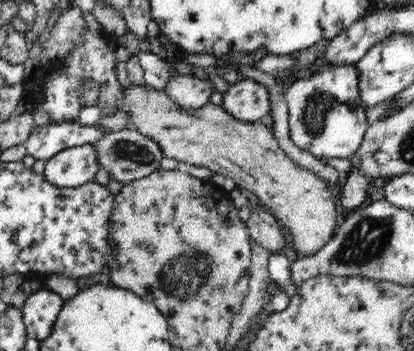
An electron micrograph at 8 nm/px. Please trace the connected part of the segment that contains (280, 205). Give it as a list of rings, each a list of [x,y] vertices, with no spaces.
[[[131,86],[125,89],[125,94],[120,112],[130,112],[132,128],[156,141],[166,157],[205,167],[212,173],[223,174],[232,179],[236,187],[251,194],[253,201],[260,208],[270,212],[279,221],[280,229],[286,229],[294,255],[302,257],[316,255],[333,238],[338,211],[336,211],[336,198],[332,196],[329,185],[314,171],[304,169],[286,156],[278,146],[270,128],[260,123],[239,121],[222,107],[211,102],[206,107],[182,108],[169,99],[165,90],[156,90],[150,86]]]

